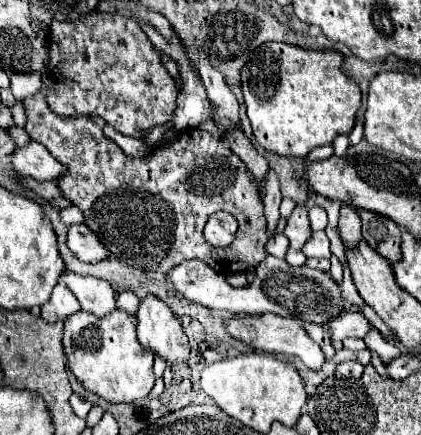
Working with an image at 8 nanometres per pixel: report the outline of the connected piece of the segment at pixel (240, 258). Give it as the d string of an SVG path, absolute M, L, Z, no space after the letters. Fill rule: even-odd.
M42 91L28 97L24 105L28 115L28 135L42 143L60 163L68 167L68 173L58 179L58 187L62 189L64 197L80 207L80 211L86 215L86 225L100 237L112 257L134 259L138 255L152 271L170 271L184 259L200 259L216 271L222 271L222 275L256 269L256 265L266 257L264 245L268 235L260 185L248 177L244 161L240 161L240 157L236 157L230 145L220 141L220 137L214 137L202 129L186 129L168 147L156 147L152 155L134 159L124 155L114 141L106 139L90 115L60 117L52 113ZM214 211L230 211L238 219L238 237L230 247L212 247L202 235L204 223Z

